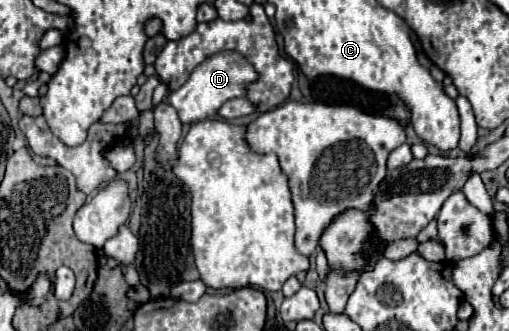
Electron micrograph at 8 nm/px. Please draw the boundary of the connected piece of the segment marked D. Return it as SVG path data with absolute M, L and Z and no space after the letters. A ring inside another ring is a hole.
M220 51L212 57L208 57L204 63L200 63L188 77L188 81L174 93L168 95L170 105L178 111L178 117L182 123L196 123L208 117L214 117L218 109L236 97L244 97L248 87L256 83L260 73L254 69L254 65L240 55L238 51Z

